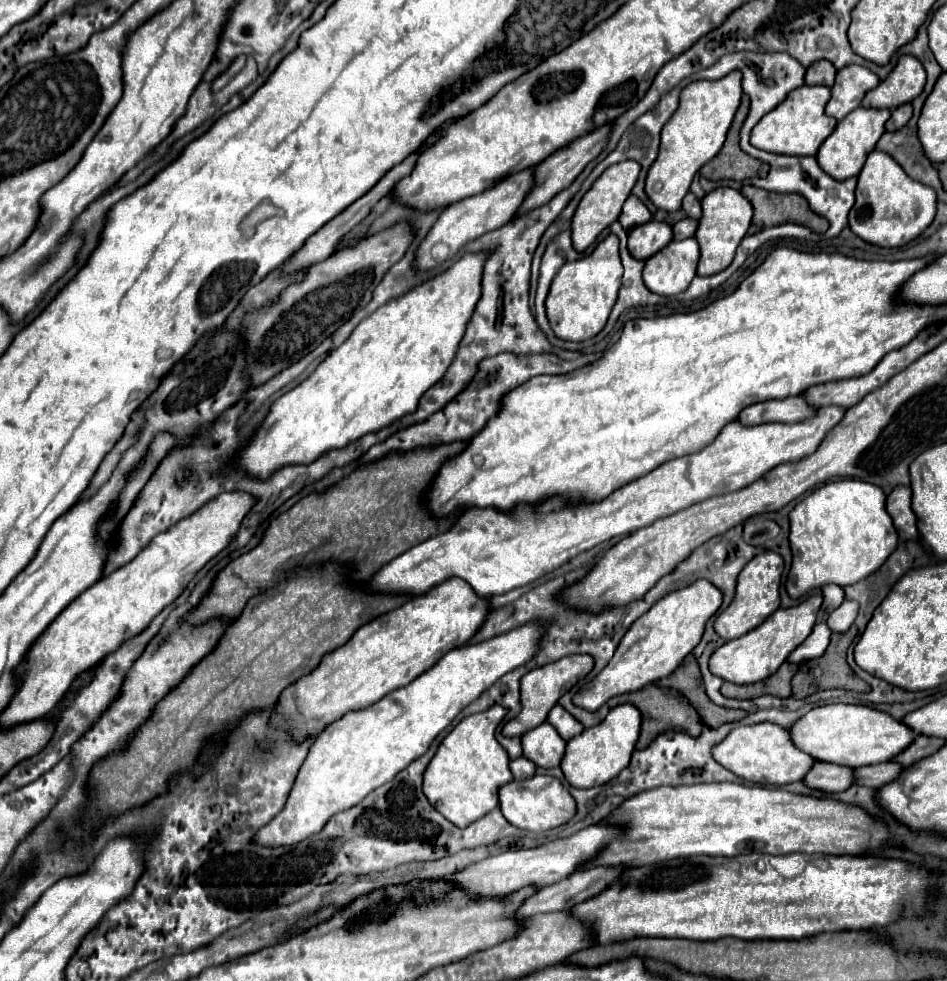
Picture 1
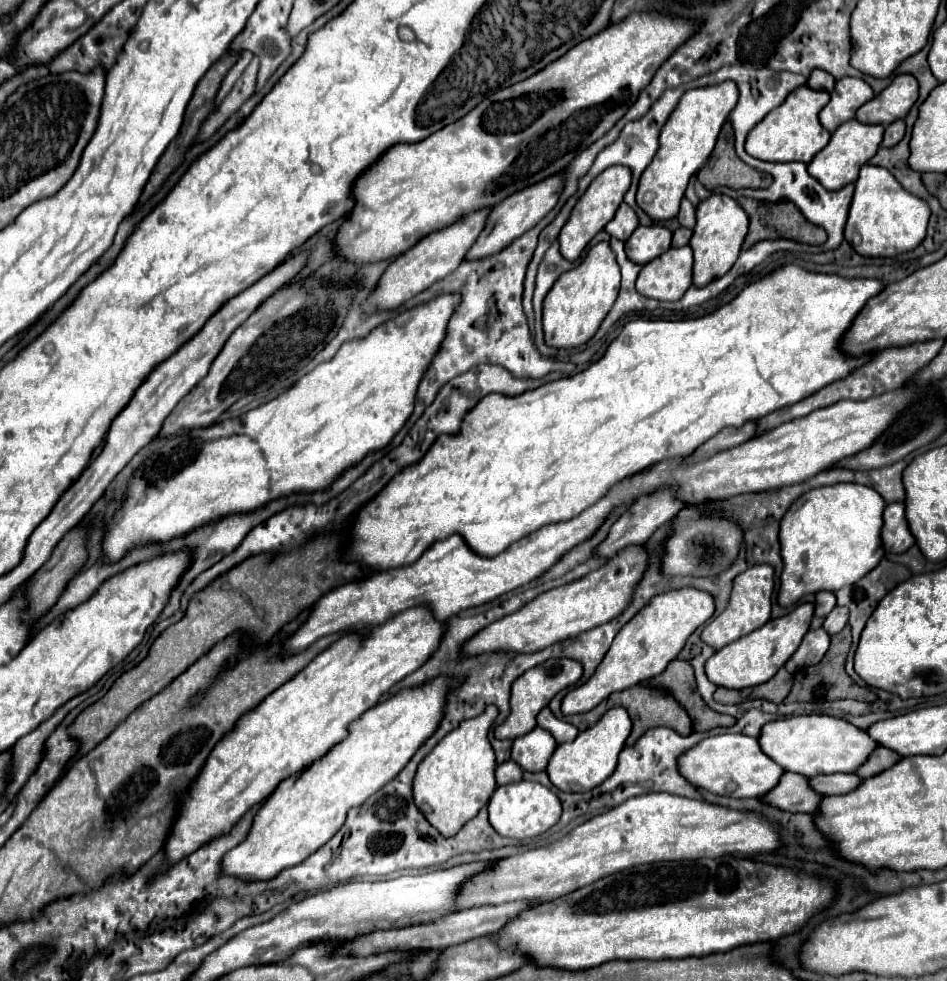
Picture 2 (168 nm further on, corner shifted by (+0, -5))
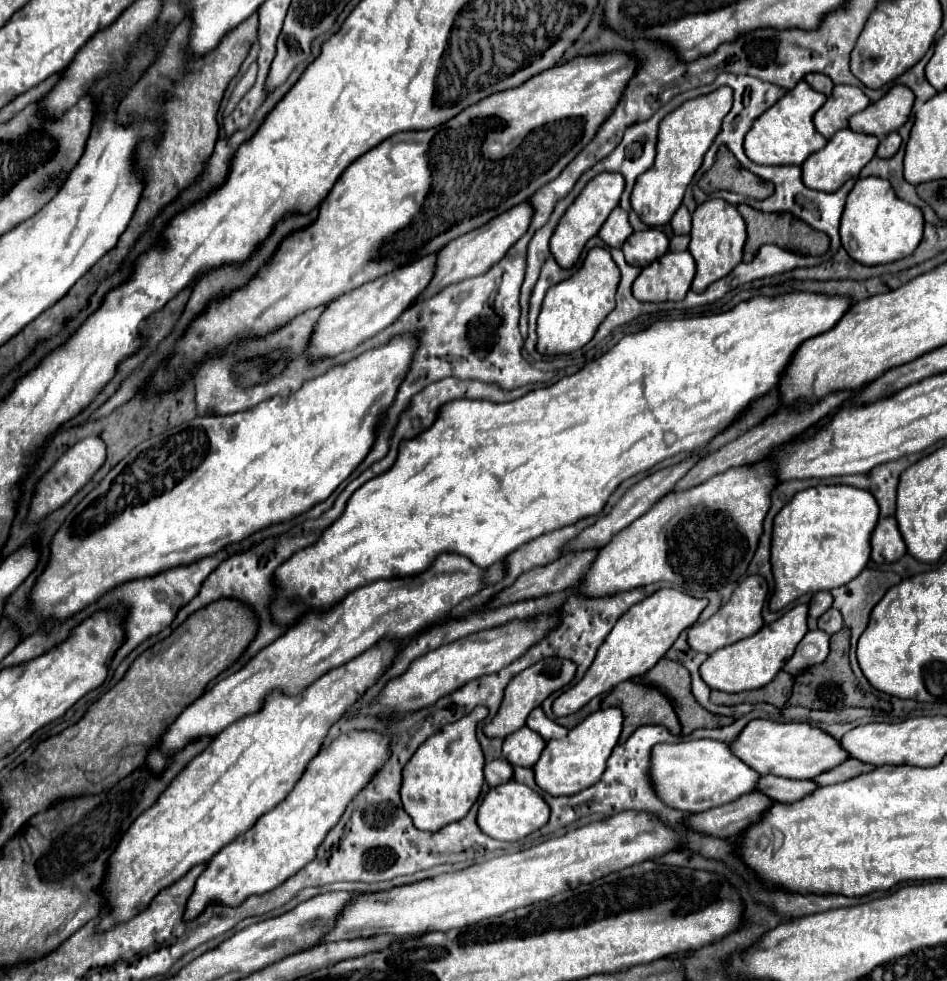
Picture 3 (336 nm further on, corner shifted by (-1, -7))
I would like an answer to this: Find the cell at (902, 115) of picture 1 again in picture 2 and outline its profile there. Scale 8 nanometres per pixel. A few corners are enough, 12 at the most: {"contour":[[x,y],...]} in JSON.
{"contour":[[904,121],[892,123],[884,131],[884,147],[894,147],[906,131]]}

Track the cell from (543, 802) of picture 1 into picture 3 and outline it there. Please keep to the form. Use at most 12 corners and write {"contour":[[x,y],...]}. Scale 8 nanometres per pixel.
{"contour":[[517,781],[489,789],[477,823],[519,841],[545,827],[551,809]]}

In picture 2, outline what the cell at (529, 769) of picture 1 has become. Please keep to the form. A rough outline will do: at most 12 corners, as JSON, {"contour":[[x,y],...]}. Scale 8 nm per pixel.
{"contour":[[514,761],[496,767],[496,783],[506,785],[522,779],[522,767]]}

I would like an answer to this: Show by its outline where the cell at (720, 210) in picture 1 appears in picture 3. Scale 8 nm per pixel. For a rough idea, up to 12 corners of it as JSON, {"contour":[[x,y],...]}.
{"contour":[[735,205],[693,211],[691,289],[701,293],[741,261],[747,239]]}

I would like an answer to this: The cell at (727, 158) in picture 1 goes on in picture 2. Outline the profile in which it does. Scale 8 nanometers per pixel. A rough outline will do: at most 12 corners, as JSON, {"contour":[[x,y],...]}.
{"contour":[[730,123],[718,135],[710,169],[698,171],[706,189],[762,189],[772,177],[734,153]]}

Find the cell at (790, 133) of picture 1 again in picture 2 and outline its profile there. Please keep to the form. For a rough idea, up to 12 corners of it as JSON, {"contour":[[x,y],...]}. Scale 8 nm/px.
{"contour":[[806,85],[746,137],[746,153],[808,163],[830,133],[828,93]]}

